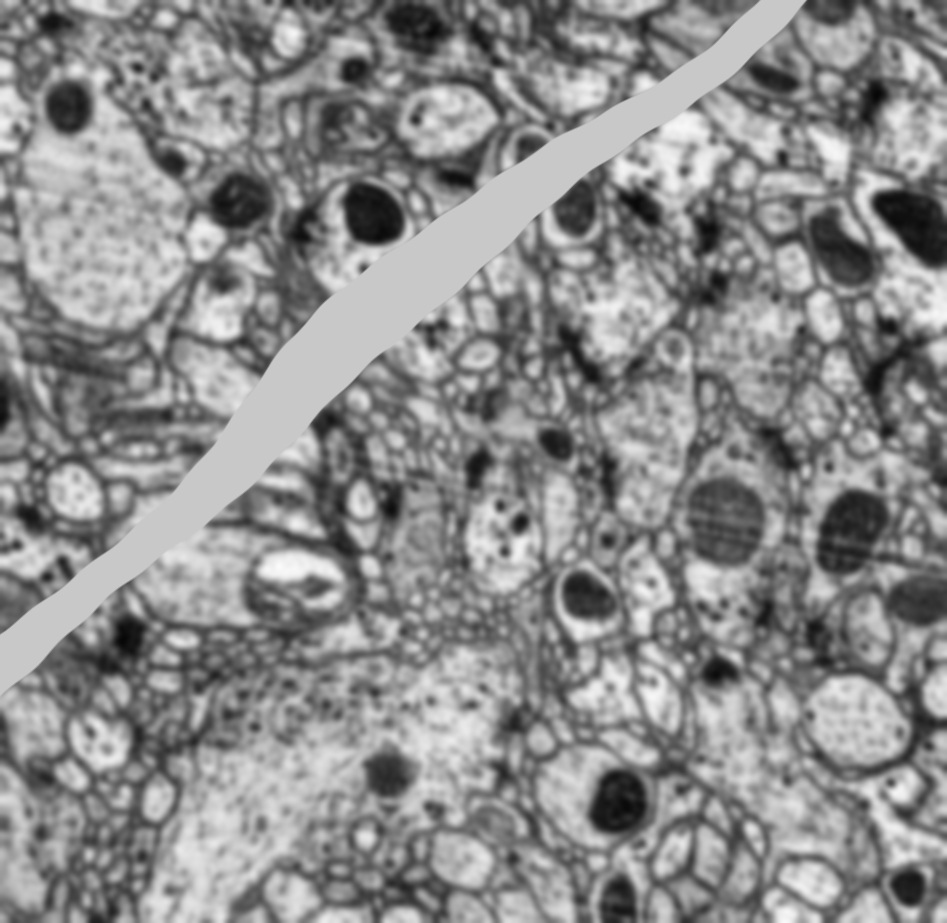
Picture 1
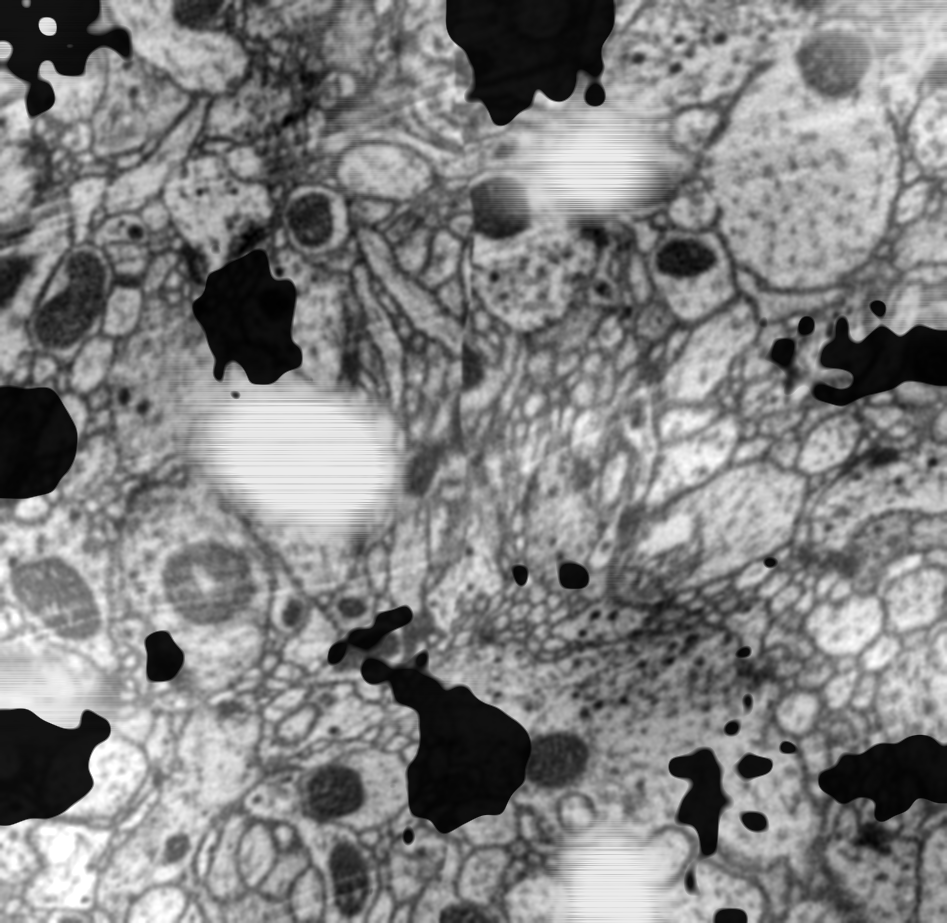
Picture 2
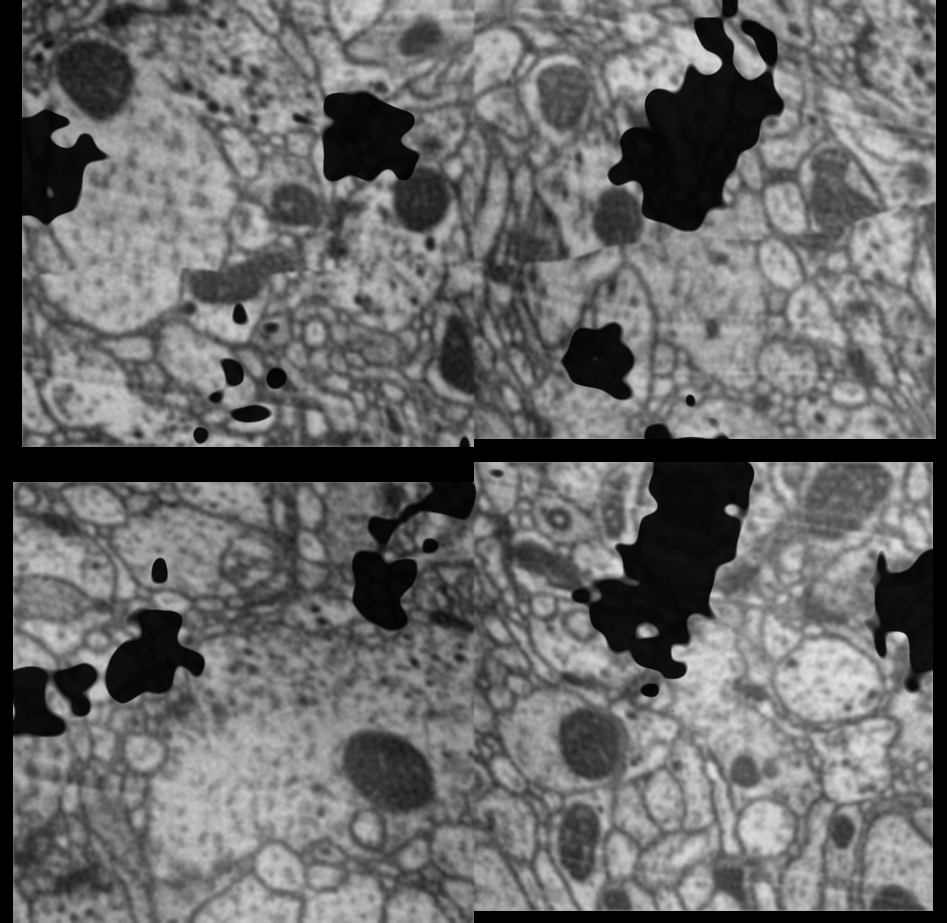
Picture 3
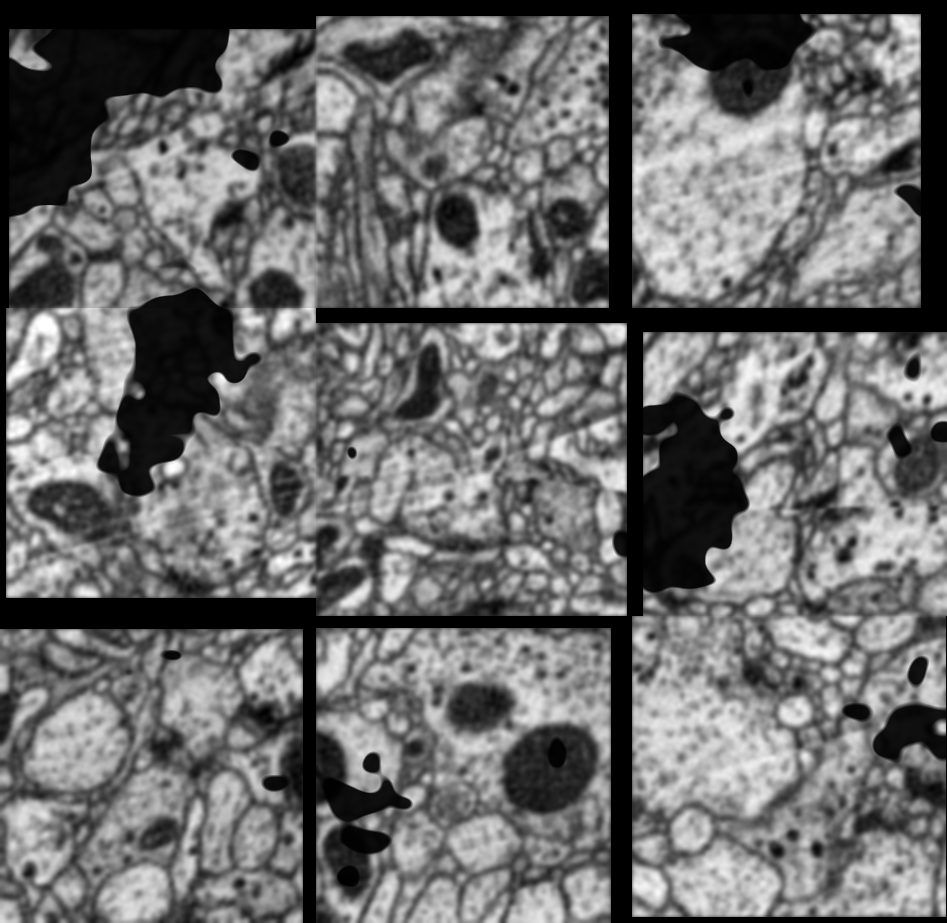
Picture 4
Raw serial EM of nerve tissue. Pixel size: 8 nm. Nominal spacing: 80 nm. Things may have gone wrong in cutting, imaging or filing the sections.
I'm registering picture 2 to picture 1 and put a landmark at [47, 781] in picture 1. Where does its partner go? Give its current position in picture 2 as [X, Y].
[915, 654]

